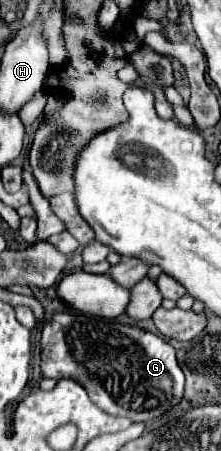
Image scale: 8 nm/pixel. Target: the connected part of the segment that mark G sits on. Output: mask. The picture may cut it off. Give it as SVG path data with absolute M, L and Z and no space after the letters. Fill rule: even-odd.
M54 312L42 330L40 342L42 374L46 378L70 378L80 382L90 400L112 416L148 422L162 416L182 398L184 372L178 366L174 346L138 326L116 324L80 312Z

